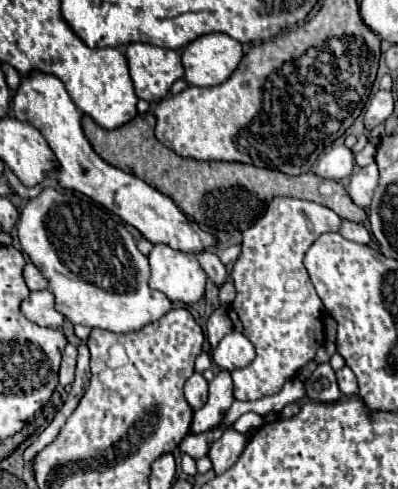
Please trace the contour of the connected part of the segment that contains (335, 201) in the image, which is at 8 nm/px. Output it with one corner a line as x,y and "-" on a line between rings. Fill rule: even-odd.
138,114
134,120
128,124
114,128
114,130
104,130
100,128
90,116
82,118
82,130
96,150
102,160
108,164
134,174
148,182
152,188
160,190
168,198
174,200
174,204
190,218
194,218
198,224
206,224
216,230
232,232
232,230
246,230
252,226
260,214
264,214
268,202
274,196
294,196
300,200
312,200
322,206
328,206
334,210
340,218
352,220
352,222
364,222
368,216
364,208
356,206
352,198
348,198
348,192
342,184
330,182
330,194
324,196
320,192
320,184
324,182
320,176
308,172
300,176
288,176
280,174
278,170
268,170
268,168
256,168
248,164
238,164
238,162
198,162
198,160
188,160
178,156
176,152
168,150
164,144
160,144
154,138
154,114

